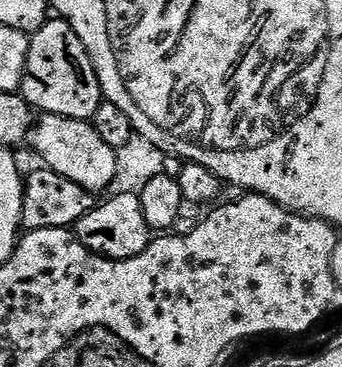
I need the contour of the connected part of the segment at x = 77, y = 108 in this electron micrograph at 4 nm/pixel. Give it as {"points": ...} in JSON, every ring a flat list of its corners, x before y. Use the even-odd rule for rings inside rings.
{"points":[[50,20,31,35,27,68,19,93,34,111,41,114,74,118,80,122,95,116,103,100,101,85,89,53,68,22]]}

